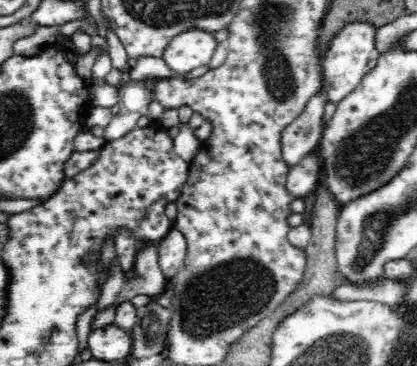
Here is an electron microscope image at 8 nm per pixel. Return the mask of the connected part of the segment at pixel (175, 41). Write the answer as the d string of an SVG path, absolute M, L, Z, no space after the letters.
M192 29L174 36L164 48L164 62L180 75L208 65L218 44L212 34L212 31Z

